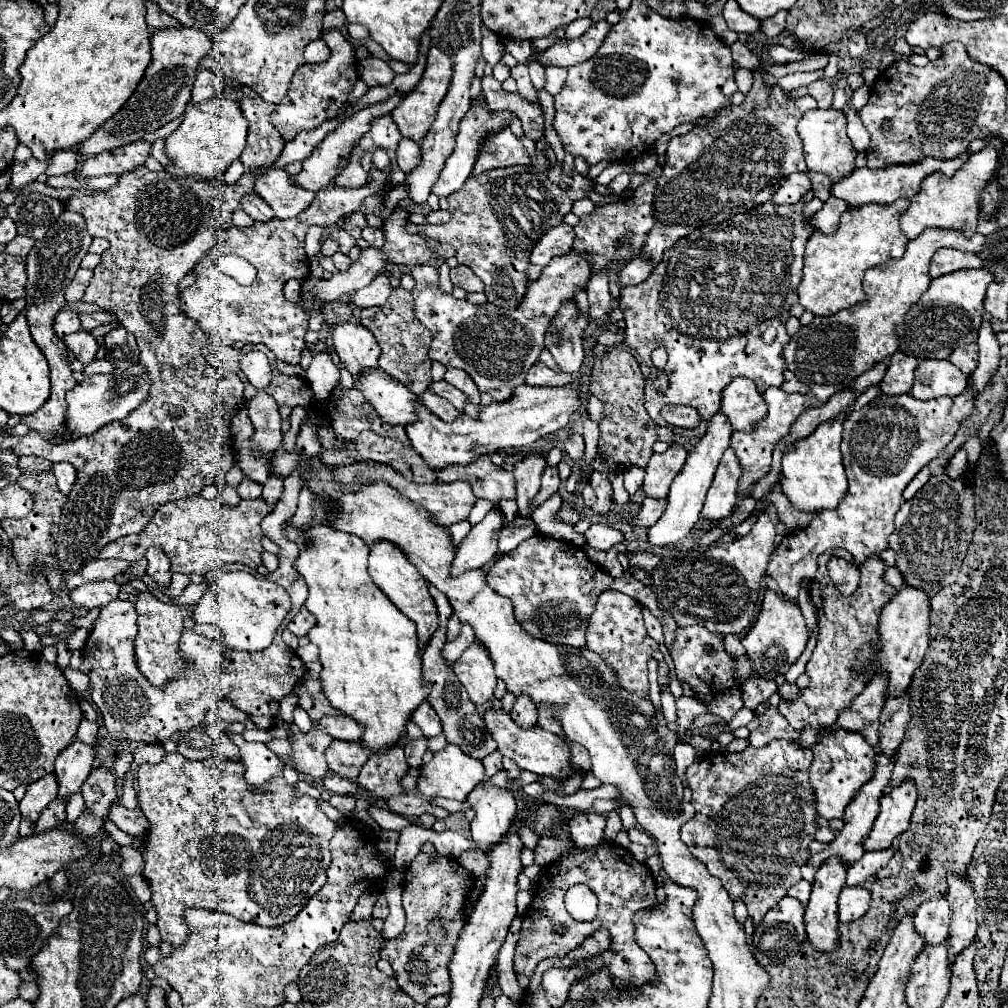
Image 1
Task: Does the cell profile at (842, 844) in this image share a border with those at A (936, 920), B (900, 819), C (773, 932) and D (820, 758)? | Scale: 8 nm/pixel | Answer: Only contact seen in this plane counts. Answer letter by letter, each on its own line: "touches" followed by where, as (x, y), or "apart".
A: apart
B: touches (873, 822)
C: apart
D: touches (861, 787)

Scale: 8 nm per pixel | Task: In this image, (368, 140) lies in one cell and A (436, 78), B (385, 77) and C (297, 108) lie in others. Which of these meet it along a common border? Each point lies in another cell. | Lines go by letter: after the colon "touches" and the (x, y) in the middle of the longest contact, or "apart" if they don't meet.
A: touches (396, 125)
B: apart
C: apart

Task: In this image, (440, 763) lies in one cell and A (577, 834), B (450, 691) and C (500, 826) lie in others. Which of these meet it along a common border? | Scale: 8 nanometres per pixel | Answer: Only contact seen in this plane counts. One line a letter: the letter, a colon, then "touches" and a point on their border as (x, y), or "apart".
A: apart
B: touches (464, 752)
C: touches (473, 788)

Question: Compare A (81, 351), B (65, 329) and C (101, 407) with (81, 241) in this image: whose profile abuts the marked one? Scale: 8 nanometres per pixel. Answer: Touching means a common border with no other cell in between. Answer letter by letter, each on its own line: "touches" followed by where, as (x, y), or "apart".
A: touches (67, 348)
B: touches (52, 323)
C: touches (65, 412)

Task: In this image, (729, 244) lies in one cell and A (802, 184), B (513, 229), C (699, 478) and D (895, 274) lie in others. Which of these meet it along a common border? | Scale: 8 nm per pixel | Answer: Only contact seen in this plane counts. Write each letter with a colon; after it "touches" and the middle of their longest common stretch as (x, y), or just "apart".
A: touches (784, 204)
B: apart
C: touches (707, 423)
D: touches (783, 354)

